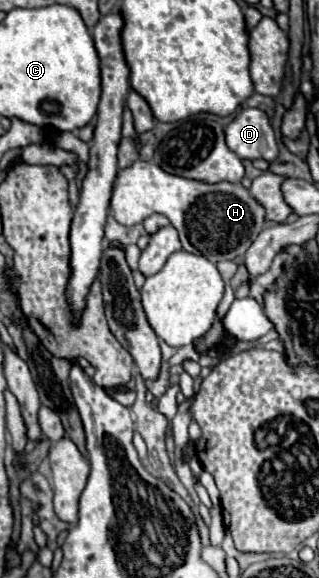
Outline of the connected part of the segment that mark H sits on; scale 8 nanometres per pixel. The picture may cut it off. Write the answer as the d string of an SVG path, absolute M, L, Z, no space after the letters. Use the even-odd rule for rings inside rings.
M135 161L131 167L121 169L115 179L111 195L111 215L121 225L141 223L153 213L169 217L173 227L179 231L183 249L209 259L211 263L227 261L245 255L253 239L263 231L265 211L251 197L241 183L201 183L177 175L165 173L161 167L149 161Z

